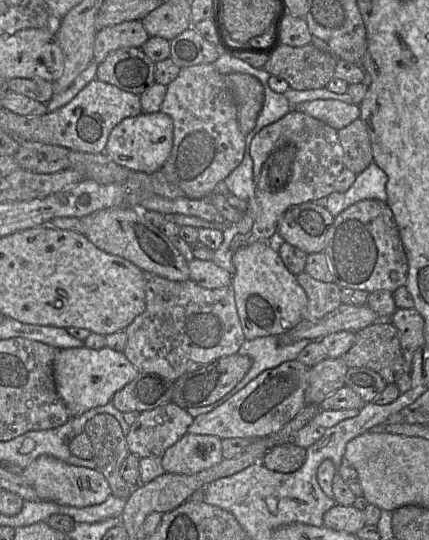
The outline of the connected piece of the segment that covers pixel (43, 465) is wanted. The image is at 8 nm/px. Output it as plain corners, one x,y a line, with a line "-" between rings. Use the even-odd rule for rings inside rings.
49,455
37,457
22,469
21,475
33,486
41,501
51,501
60,505
75,507
97,505
112,494
109,483
100,471
70,465

